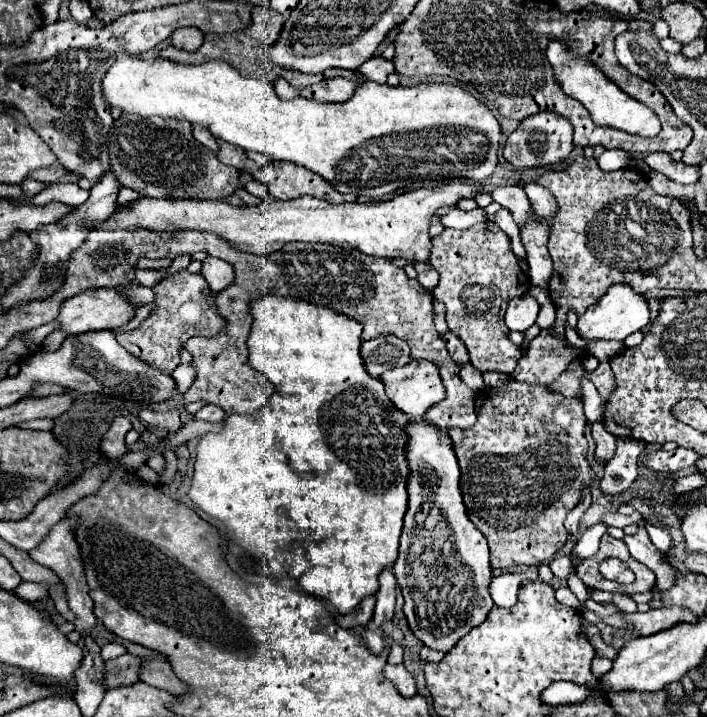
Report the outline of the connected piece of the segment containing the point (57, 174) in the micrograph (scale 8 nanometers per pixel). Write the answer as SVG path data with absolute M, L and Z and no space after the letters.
M58 164L58 168L52 166L52 168L44 168L44 170L38 170L38 172L32 172L32 178L40 180L40 182L56 182L64 174L66 174L66 170Z

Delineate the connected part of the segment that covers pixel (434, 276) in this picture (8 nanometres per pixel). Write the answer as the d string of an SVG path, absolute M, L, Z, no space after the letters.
M418 263L414 265L418 281L429 291L438 284L439 274L429 264Z

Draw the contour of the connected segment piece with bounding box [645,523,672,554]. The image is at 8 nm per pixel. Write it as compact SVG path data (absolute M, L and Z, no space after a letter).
M648 523L646 524L645 528L651 542L663 554L666 554L666 552L672 548L672 538L664 529Z

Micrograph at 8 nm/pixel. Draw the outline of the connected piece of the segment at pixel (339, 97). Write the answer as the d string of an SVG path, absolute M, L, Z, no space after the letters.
M328 78L318 84L312 84L308 88L300 90L300 96L320 100L320 102L346 102L354 94L356 86L346 78Z

